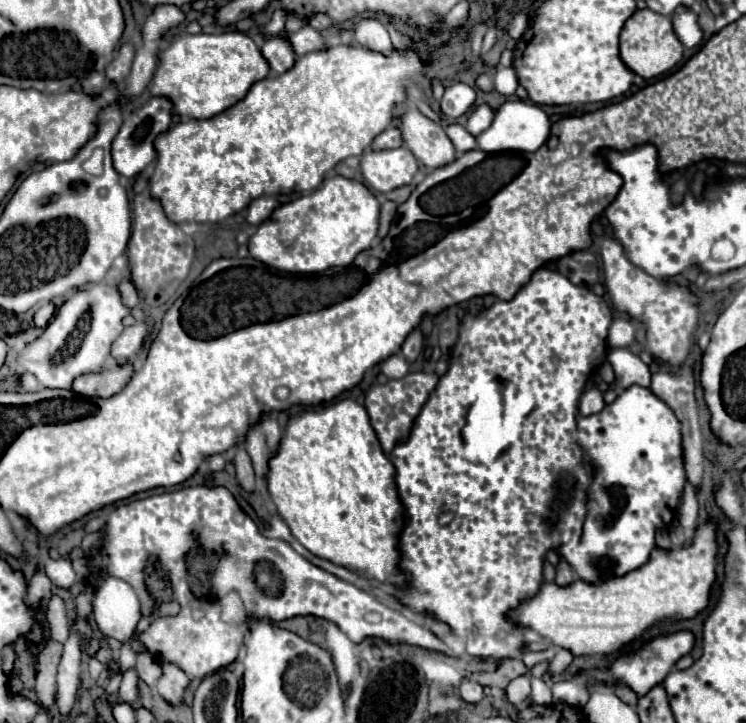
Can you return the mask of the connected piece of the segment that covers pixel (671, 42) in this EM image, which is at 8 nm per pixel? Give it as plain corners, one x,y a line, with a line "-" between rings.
651,9
635,11
623,25
619,35
619,57
635,75
643,79
653,79
671,71
683,57
683,45
673,31
669,17
663,17

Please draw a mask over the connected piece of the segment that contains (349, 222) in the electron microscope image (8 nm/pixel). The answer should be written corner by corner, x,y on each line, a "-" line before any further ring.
335,175
327,179
317,191
307,193
279,209
259,225
257,233
249,239
249,253
257,261
289,274
318,274
331,267
347,267
365,249
371,247
379,229
379,201
369,193
369,189
355,179
345,179

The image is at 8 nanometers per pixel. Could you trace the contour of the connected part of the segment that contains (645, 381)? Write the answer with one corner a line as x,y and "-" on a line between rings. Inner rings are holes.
611,349
611,353
607,355
607,361
613,365
617,391
627,389
629,385
649,387
651,373
639,355
631,353
629,349

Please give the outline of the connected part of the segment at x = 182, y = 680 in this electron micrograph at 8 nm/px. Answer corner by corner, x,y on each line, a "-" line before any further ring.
163,663
163,677
157,683
157,691
169,703
177,703
183,699
183,689
189,685
189,677
175,665

